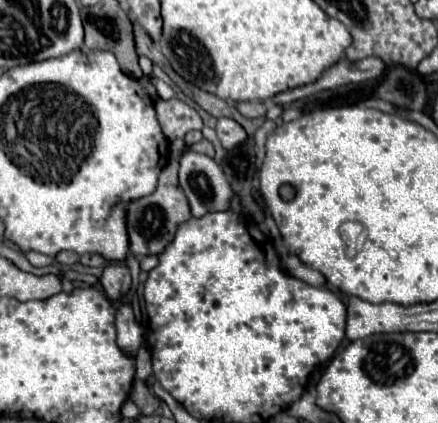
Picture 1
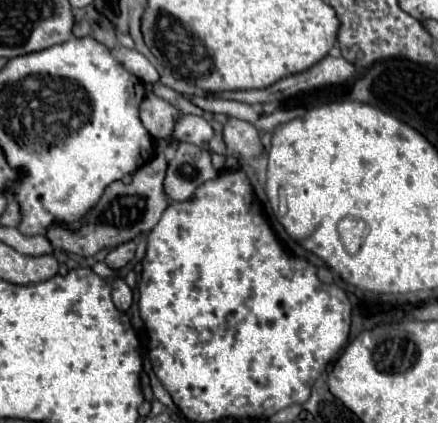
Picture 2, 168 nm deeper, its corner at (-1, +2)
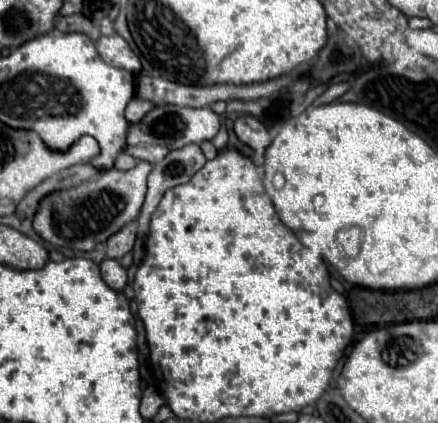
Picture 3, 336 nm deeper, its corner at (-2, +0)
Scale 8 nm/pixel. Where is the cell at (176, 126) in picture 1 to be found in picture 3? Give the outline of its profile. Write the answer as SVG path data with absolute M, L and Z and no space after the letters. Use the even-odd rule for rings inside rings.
M132 99L126 107L126 119L128 123L138 123L138 119L142 119L142 115L146 115L146 111L152 111L156 105L144 99Z

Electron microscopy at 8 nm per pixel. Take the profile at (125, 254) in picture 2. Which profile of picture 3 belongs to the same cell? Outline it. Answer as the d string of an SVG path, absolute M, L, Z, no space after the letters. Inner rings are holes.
M132 221L122 231L118 231L116 235L112 235L106 241L106 257L108 259L122 259L126 253L130 253L134 249L136 229L138 229L138 223Z

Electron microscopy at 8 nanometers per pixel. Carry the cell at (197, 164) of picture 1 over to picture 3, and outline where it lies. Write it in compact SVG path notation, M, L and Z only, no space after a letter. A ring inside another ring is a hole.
M186 145L182 149L170 151L166 159L152 165L152 173L148 177L148 193L142 207L142 215L138 219L140 231L146 231L150 215L162 201L166 189L188 183L196 171L206 165L206 157L198 145Z

